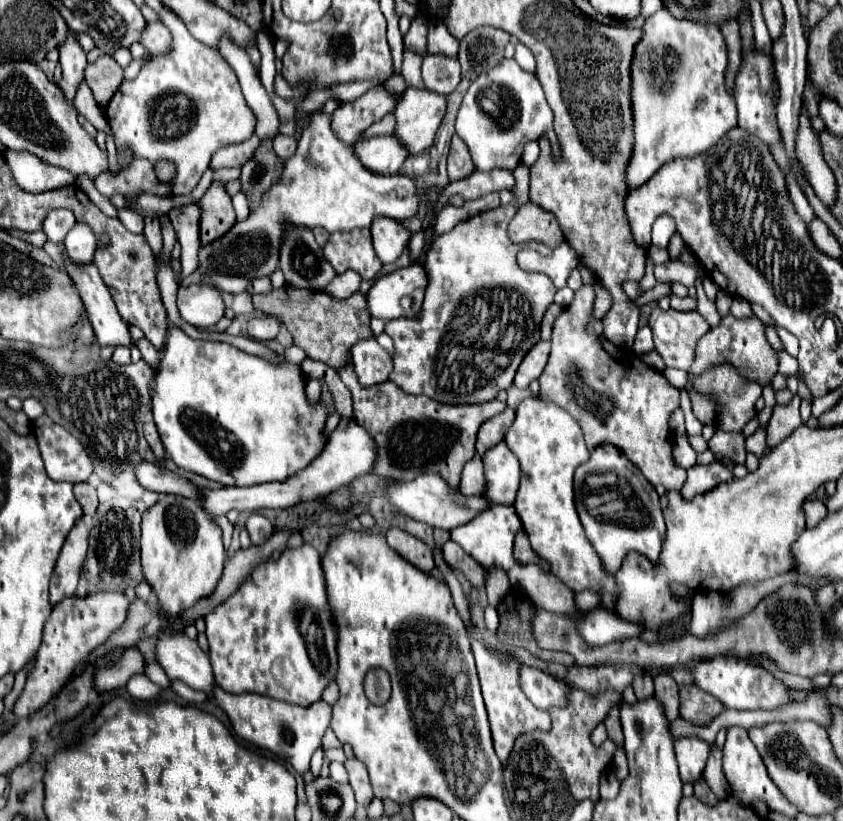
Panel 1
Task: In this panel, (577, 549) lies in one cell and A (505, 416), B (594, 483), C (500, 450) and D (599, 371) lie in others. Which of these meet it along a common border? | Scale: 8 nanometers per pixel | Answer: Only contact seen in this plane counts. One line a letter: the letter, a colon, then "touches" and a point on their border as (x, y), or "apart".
A: touches (510, 425)
B: touches (580, 519)
C: touches (519, 467)
D: touches (571, 415)

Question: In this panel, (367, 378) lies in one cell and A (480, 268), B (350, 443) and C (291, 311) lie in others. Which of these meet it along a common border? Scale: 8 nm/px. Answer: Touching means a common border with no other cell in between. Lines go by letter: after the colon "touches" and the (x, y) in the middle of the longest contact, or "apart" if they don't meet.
A: touches (391, 368)
B: apart
C: touches (355, 342)

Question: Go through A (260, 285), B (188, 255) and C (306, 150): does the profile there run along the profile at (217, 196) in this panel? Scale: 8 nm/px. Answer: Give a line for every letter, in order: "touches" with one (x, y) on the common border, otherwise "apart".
A: apart
B: touches (197, 223)
C: touches (220, 235)

